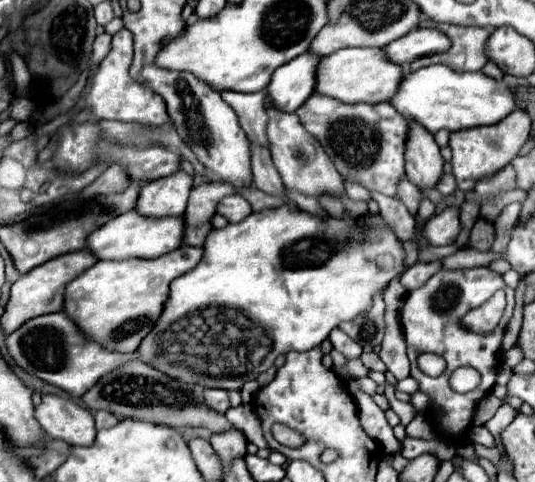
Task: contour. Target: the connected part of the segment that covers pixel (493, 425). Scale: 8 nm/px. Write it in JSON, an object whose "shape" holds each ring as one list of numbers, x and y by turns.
{"shape":[[501,406,496,414,485,424,490,433,496,437,496,447,500,447,500,451,504,451,502,445,501,433,513,421,517,410,511,406]]}

